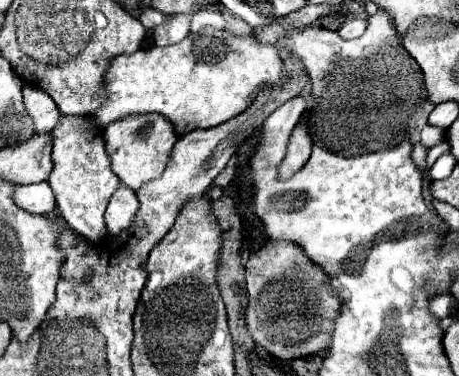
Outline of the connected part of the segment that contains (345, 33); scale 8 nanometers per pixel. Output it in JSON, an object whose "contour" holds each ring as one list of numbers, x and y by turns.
{"contour":[[346,19,338,33,340,33,342,39,354,39,354,37,362,35,364,29,366,29,366,21,364,19]]}

